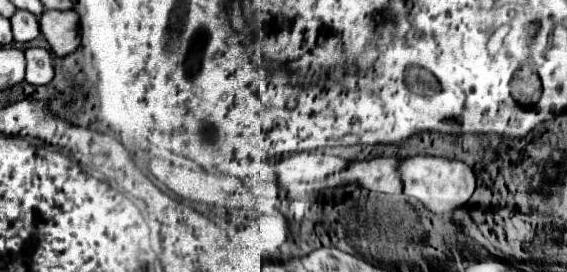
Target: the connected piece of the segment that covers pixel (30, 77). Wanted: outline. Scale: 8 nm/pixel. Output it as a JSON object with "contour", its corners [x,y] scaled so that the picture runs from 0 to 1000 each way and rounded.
{"contour":[[[46,180],[46,298],[56,313],[85,313],[95,283],[92,210],[81,180]]]}

